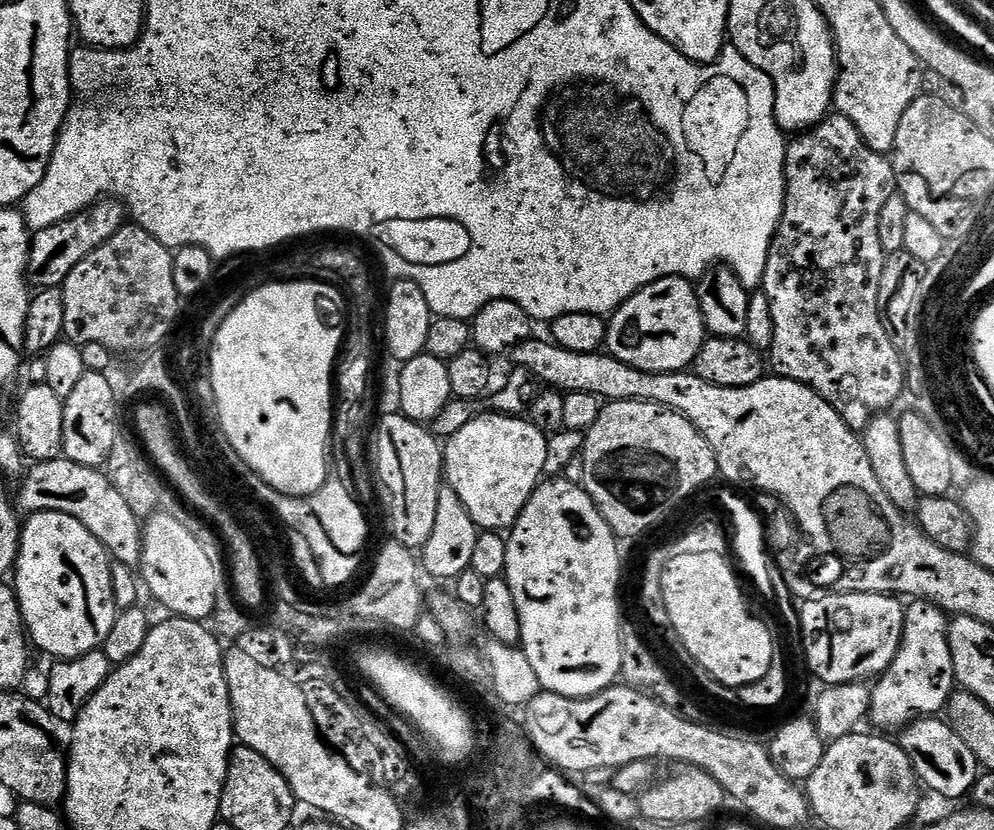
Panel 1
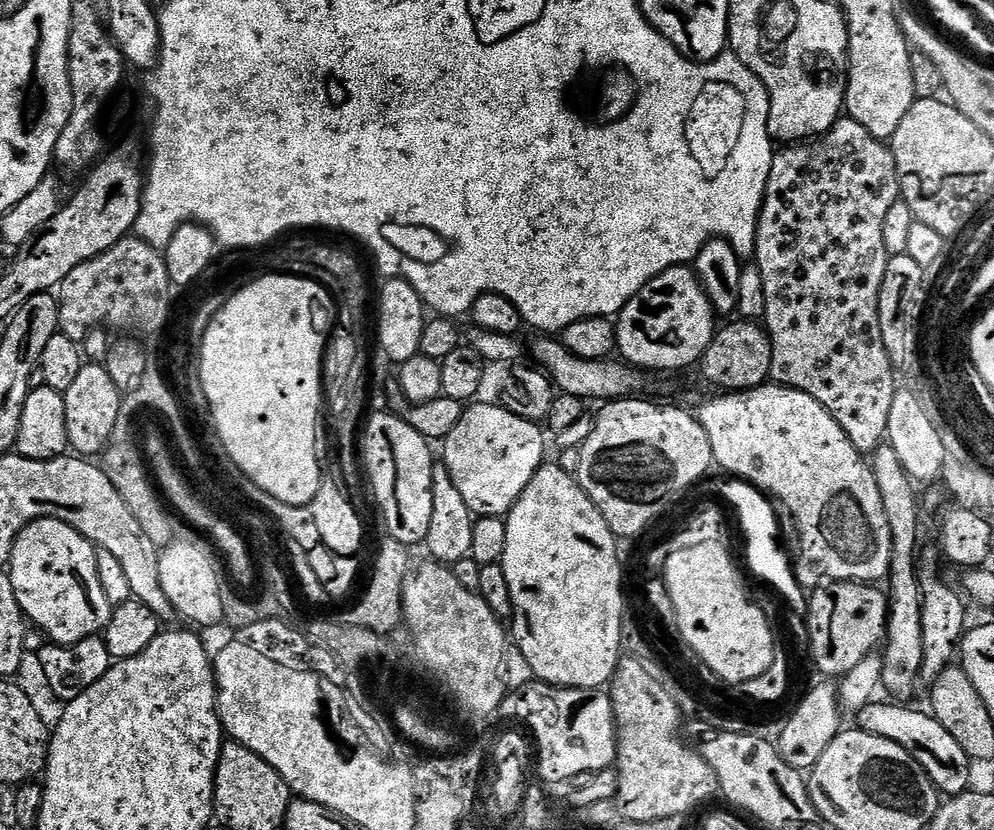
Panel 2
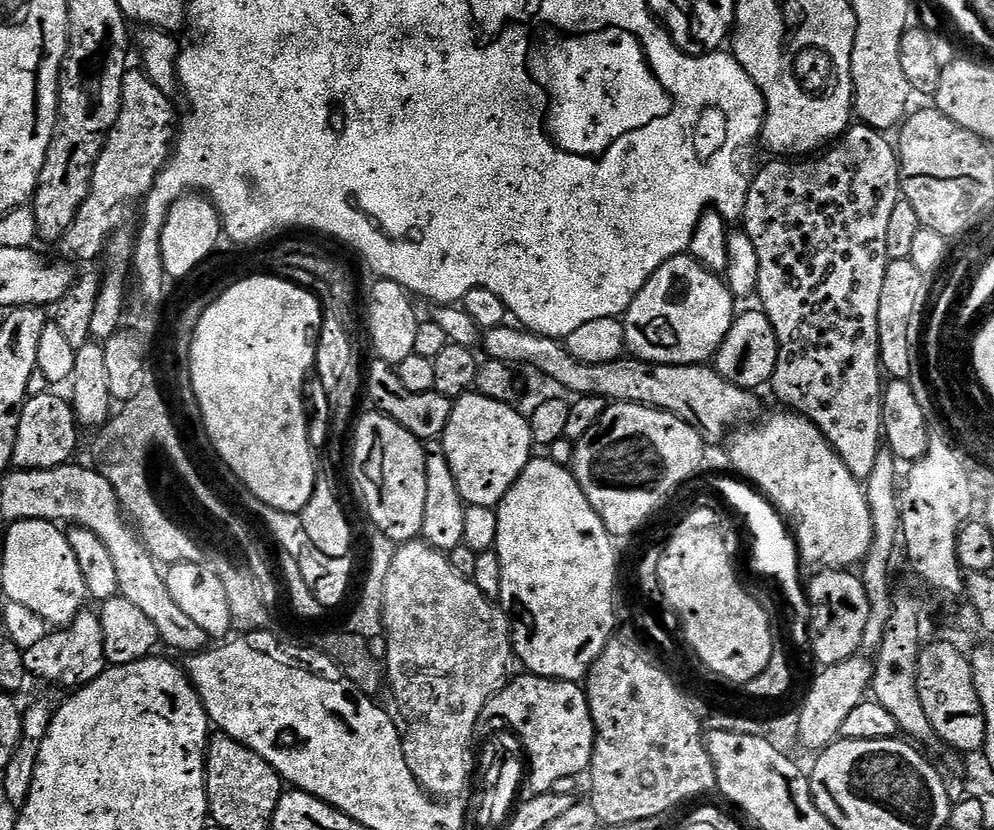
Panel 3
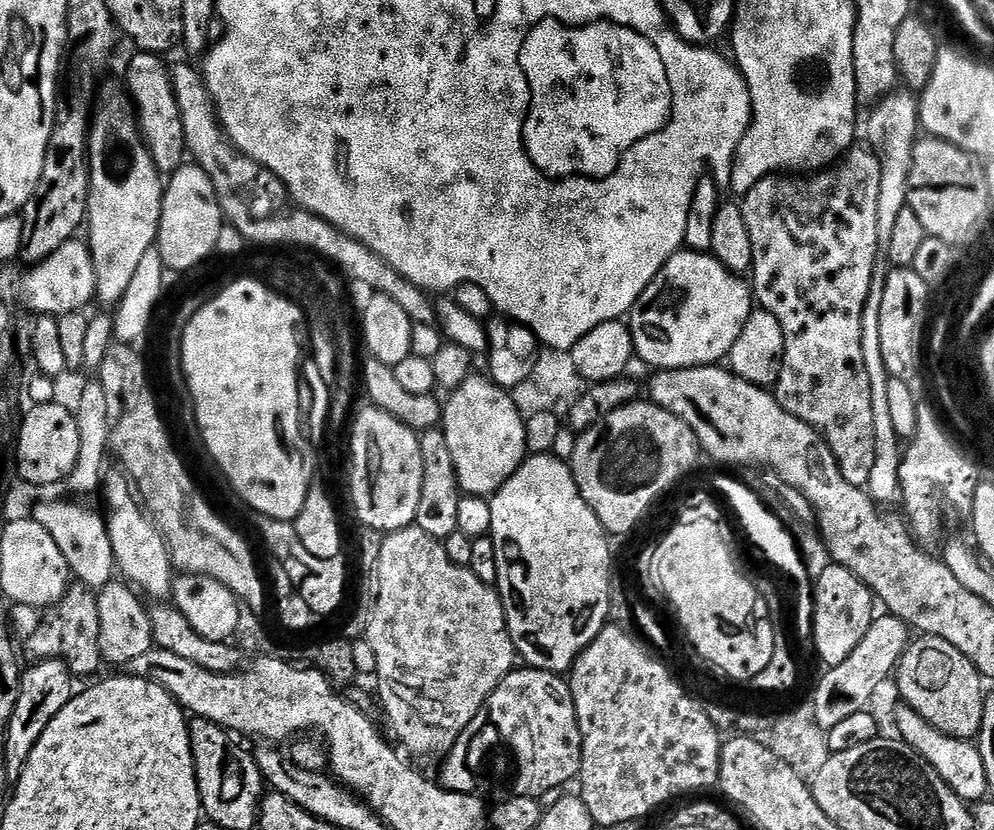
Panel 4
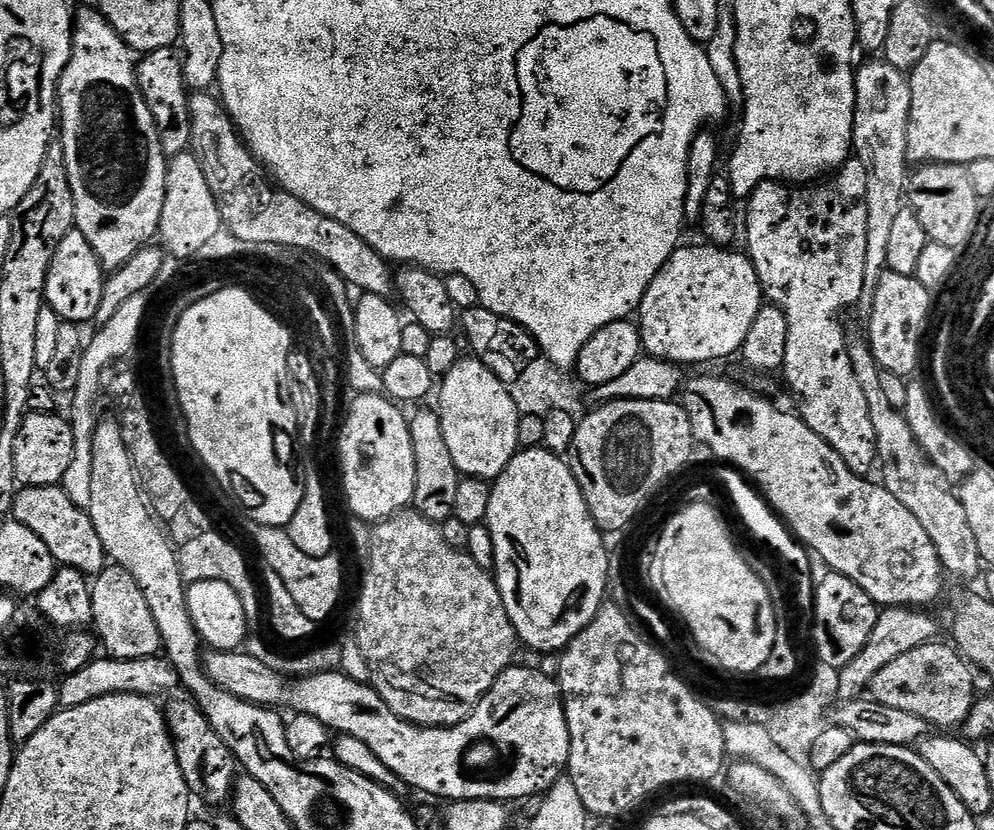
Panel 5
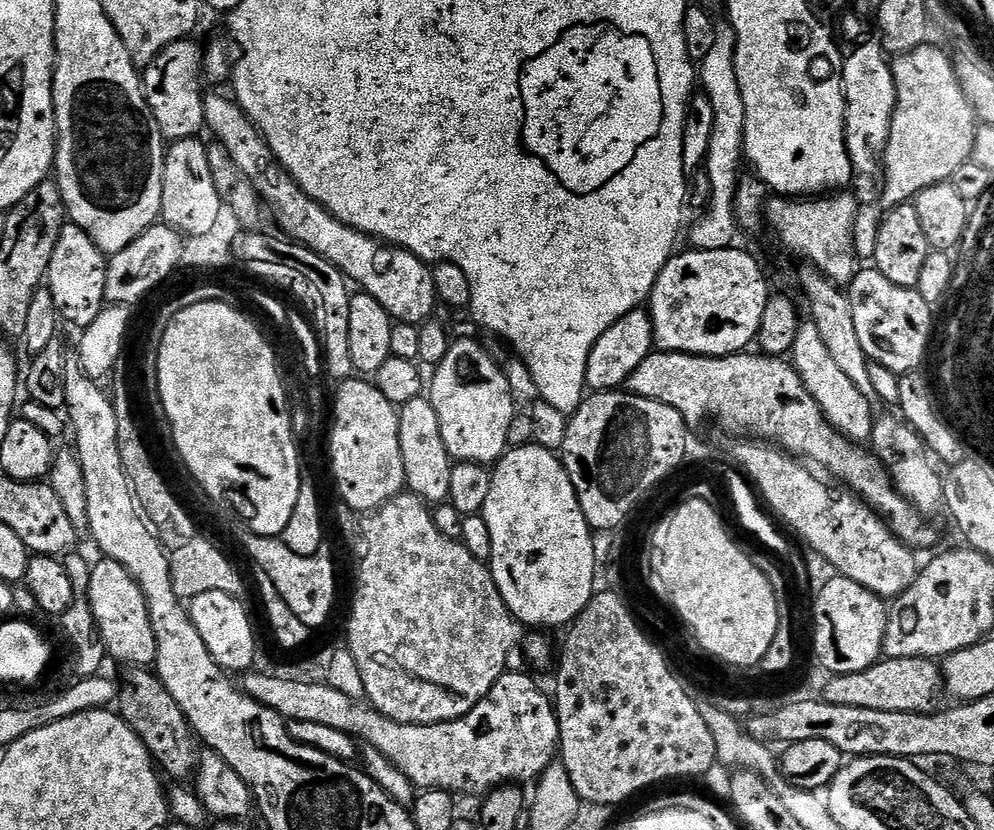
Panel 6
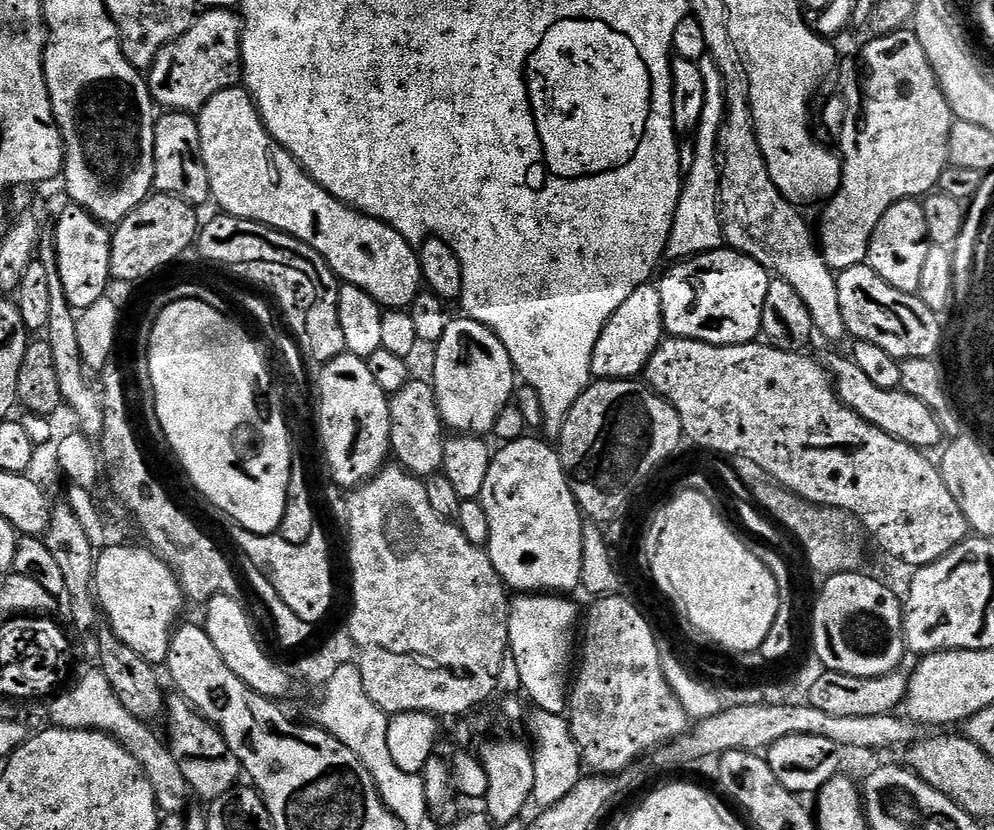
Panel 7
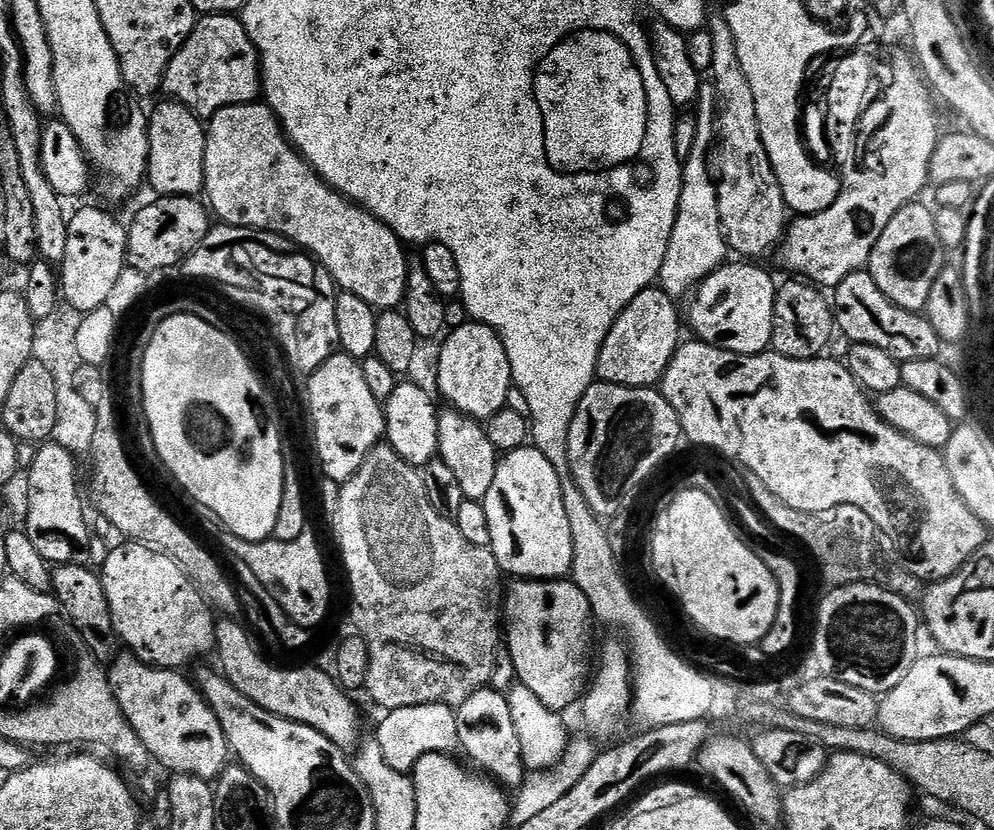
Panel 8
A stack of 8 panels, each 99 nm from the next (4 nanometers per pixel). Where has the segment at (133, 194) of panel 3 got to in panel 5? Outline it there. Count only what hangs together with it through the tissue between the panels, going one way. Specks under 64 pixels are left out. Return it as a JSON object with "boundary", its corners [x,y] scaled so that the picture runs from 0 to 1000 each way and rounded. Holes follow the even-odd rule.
{"boundary":[[[173,58],[155,60],[148,64],[137,78],[137,102],[143,108],[147,128],[151,128],[151,137],[155,137],[155,152],[159,152],[163,181],[170,190],[190,182],[193,176],[189,131],[191,107],[185,94],[182,69],[173,65]]]}

